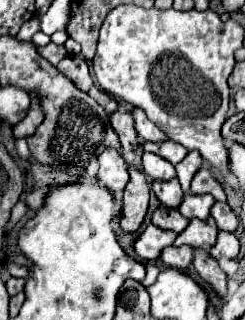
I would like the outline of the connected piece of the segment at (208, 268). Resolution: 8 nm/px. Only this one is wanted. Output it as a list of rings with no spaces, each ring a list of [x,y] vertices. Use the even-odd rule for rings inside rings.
[[[193,248],[193,268],[225,300],[225,296],[227,296],[227,274],[219,268],[217,260],[211,254],[207,254],[207,250]]]

